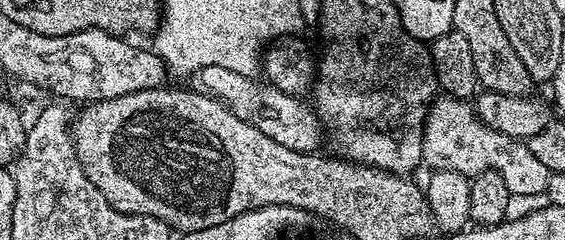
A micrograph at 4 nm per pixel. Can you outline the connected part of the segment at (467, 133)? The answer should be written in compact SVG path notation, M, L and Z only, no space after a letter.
M441 95L430 105L425 117L421 155L430 170L455 171L470 179L494 169L503 175L503 183L507 183L510 194L539 196L544 194L549 183L549 169L531 155L524 140L496 133L481 122L476 108L468 100L459 97Z

